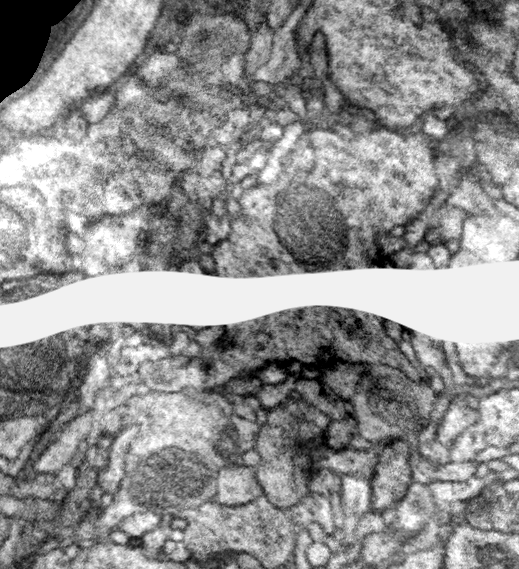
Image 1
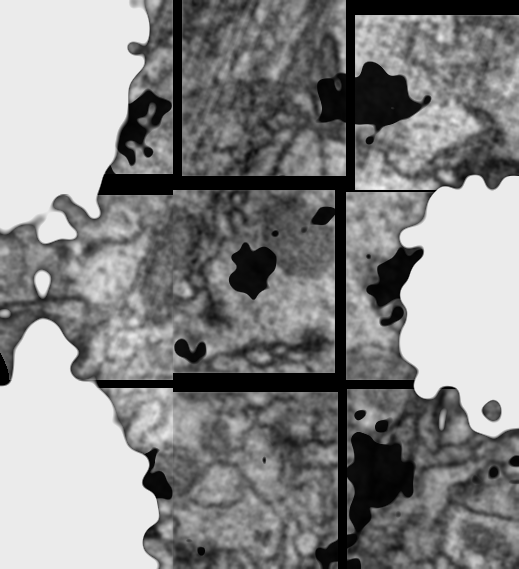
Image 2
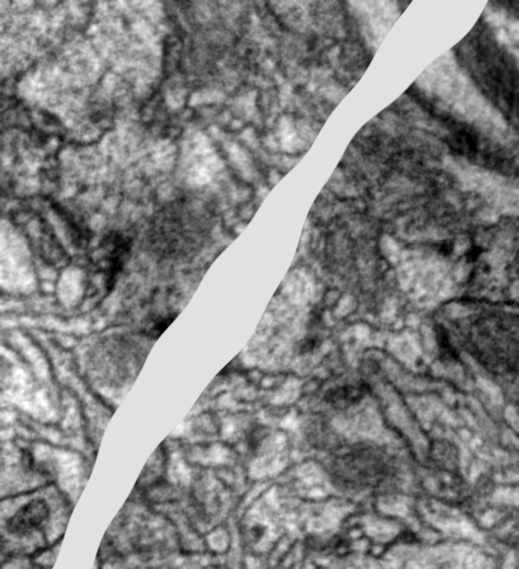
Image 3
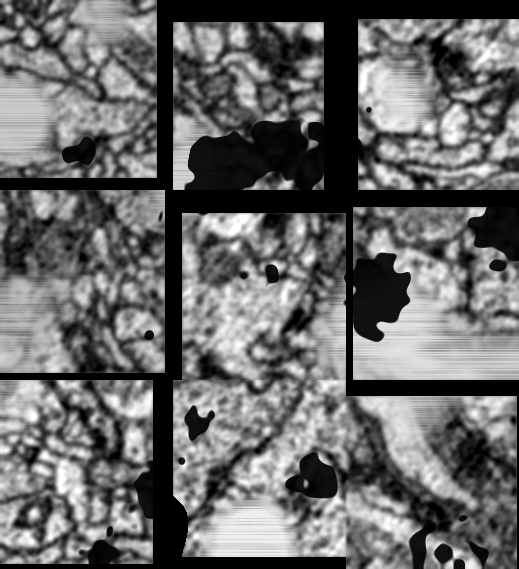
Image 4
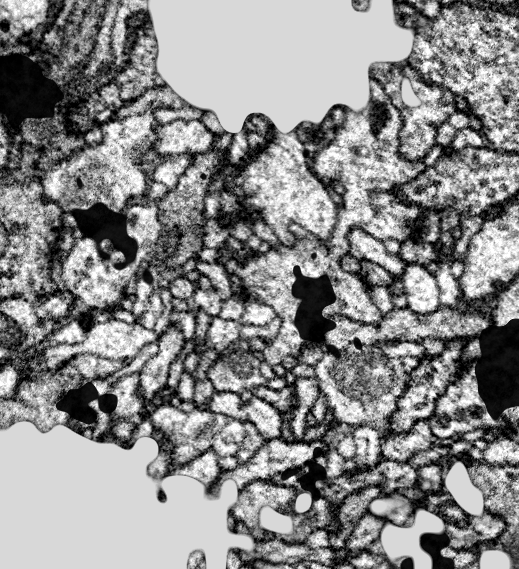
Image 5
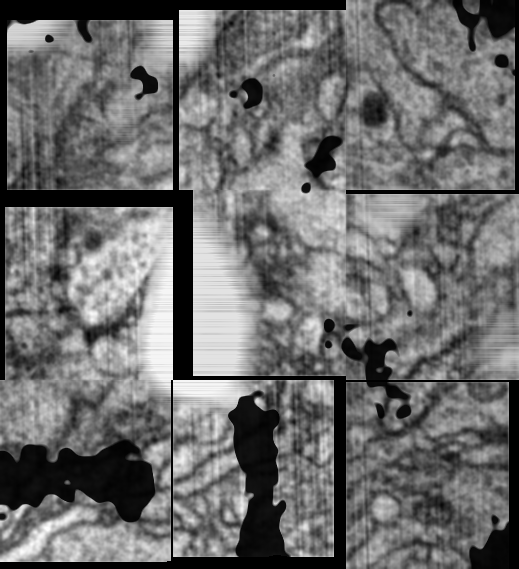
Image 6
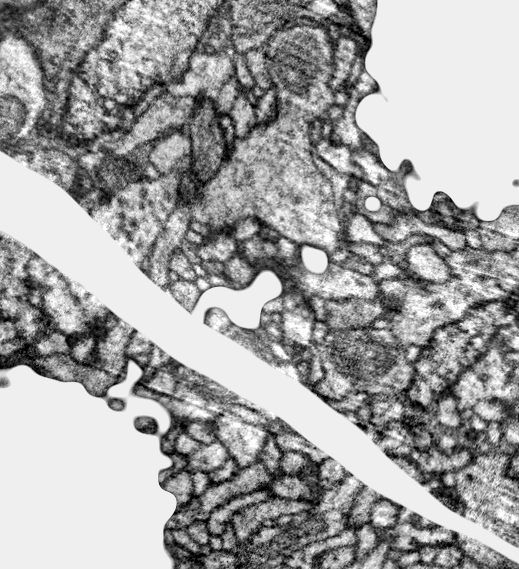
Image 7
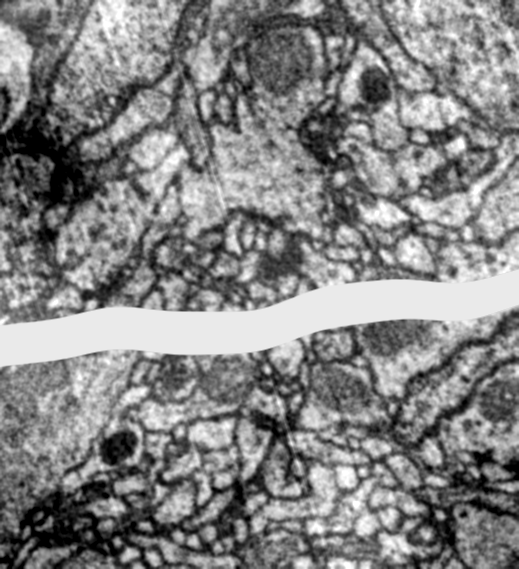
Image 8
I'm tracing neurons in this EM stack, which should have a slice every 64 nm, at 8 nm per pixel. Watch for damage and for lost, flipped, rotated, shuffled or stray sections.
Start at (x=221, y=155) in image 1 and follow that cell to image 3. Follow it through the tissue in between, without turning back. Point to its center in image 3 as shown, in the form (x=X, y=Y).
(x=341, y=186)

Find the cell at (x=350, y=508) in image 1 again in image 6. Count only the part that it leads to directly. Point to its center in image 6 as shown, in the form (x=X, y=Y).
(x=359, y=436)

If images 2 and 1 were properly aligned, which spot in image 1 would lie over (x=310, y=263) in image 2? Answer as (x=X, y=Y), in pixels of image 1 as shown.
(x=320, y=250)

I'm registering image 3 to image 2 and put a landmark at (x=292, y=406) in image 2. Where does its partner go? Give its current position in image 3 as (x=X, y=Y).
(x=240, y=409)

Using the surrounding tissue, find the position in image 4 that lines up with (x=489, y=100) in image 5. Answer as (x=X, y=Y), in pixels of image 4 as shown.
(x=202, y=467)

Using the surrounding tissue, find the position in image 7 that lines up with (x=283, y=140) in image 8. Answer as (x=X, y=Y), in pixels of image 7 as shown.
(x=294, y=147)

